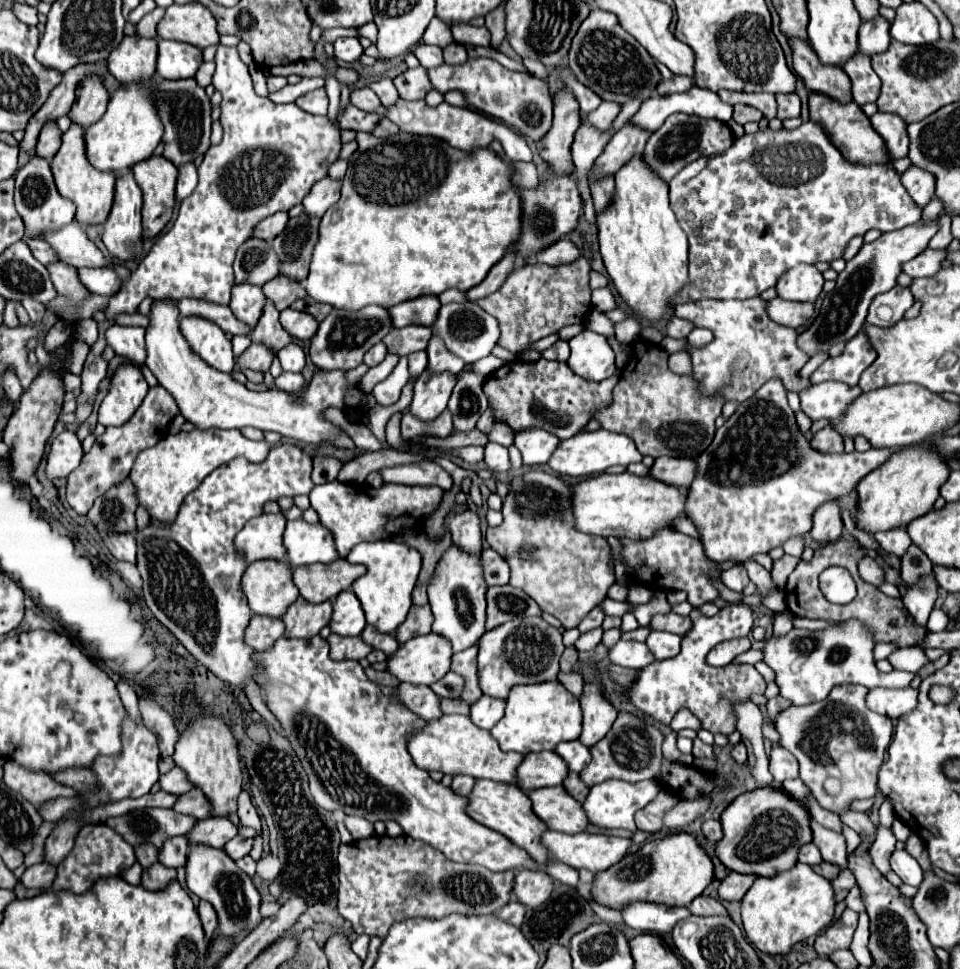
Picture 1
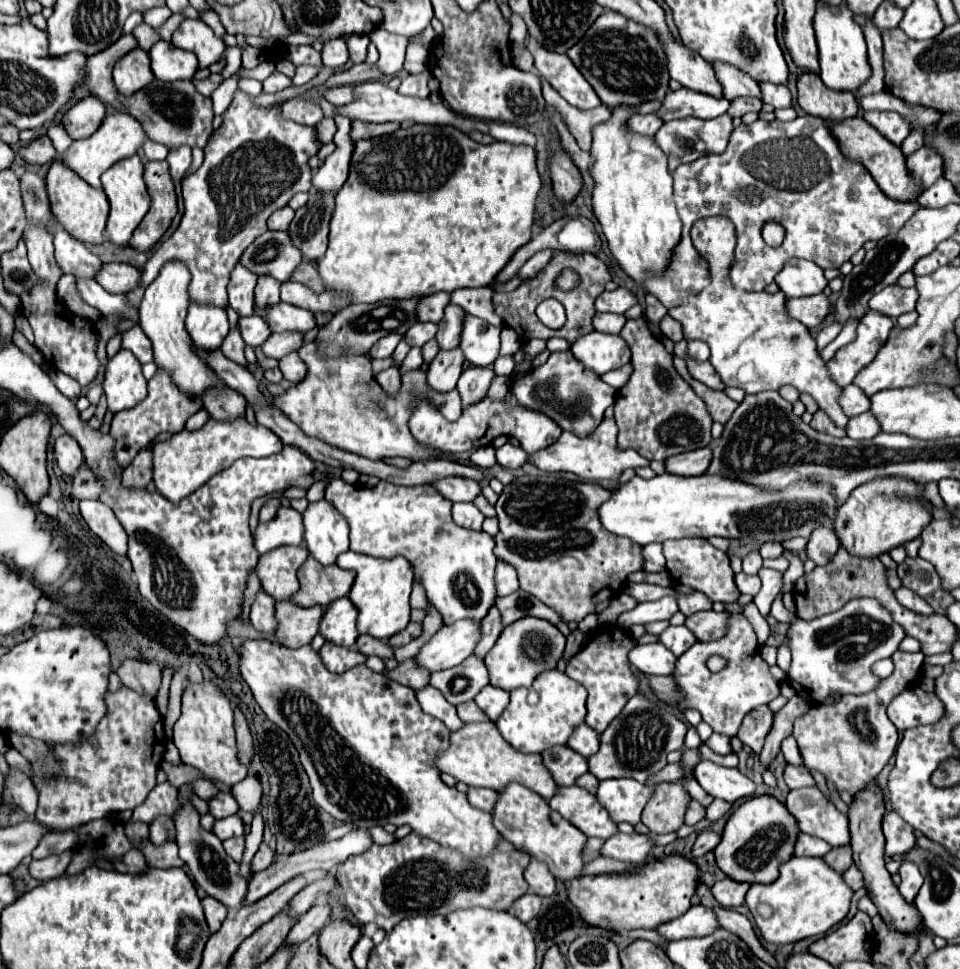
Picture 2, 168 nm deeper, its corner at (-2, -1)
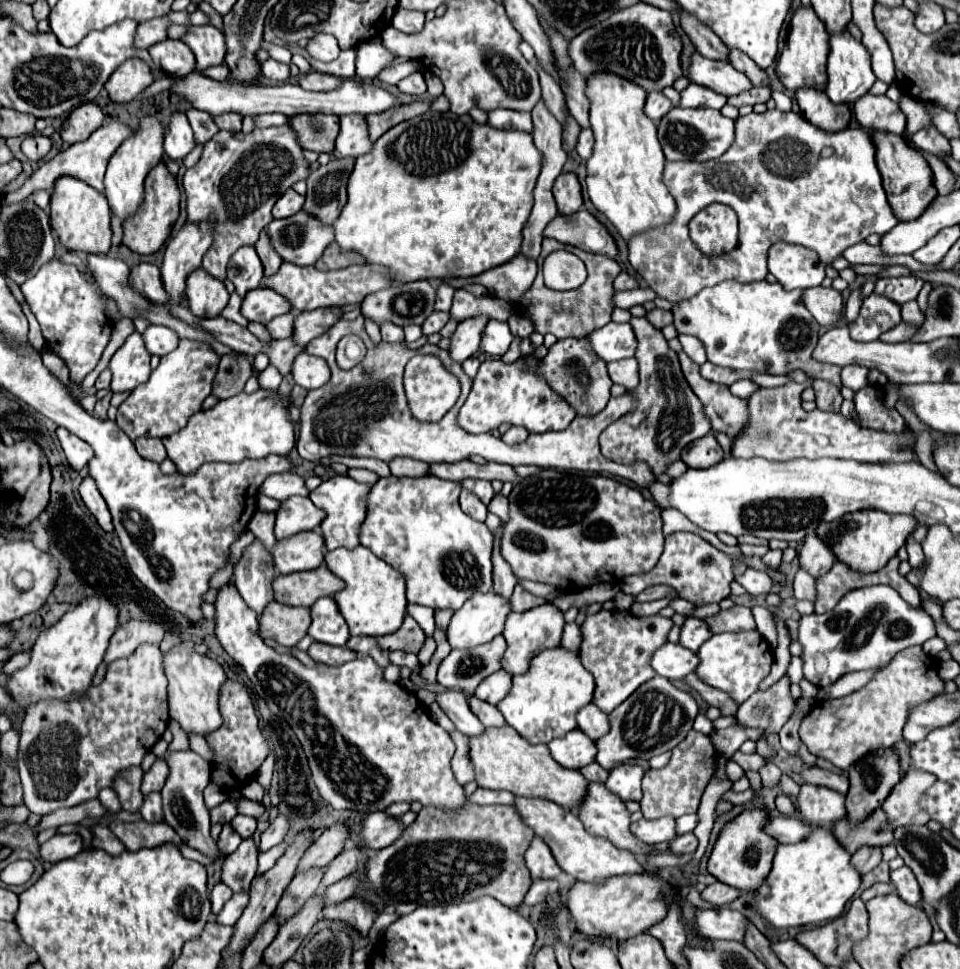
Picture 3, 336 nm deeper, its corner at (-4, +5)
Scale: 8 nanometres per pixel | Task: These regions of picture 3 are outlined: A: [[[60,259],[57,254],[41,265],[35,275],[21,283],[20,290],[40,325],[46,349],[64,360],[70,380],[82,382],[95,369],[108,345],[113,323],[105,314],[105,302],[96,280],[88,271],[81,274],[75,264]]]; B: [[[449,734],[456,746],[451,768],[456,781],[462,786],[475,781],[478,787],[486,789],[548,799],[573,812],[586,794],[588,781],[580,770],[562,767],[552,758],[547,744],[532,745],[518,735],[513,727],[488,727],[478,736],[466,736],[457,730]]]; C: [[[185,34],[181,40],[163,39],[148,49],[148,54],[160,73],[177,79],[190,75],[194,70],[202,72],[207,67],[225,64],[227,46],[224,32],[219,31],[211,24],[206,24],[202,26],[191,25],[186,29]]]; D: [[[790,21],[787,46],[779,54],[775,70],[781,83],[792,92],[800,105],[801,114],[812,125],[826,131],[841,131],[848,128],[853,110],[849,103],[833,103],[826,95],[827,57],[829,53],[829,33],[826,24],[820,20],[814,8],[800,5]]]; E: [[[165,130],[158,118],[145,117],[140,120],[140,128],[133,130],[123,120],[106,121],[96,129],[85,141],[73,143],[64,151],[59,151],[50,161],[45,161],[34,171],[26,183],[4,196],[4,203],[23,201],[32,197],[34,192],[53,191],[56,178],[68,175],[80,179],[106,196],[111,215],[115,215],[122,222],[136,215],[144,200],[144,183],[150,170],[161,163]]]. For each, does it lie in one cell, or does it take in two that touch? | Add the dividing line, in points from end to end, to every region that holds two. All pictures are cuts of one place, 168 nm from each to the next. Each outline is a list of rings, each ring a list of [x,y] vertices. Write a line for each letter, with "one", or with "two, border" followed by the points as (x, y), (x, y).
A: one
B: two, border (469, 736), (467, 756), (471, 763), (475, 780)
C: two, border (181, 39), (191, 51), (196, 69)
D: two, border (824, 90), (815, 86), (802, 86), (795, 92)
E: two, border (134, 131), (117, 147), (107, 160), (102, 178), (103, 191)

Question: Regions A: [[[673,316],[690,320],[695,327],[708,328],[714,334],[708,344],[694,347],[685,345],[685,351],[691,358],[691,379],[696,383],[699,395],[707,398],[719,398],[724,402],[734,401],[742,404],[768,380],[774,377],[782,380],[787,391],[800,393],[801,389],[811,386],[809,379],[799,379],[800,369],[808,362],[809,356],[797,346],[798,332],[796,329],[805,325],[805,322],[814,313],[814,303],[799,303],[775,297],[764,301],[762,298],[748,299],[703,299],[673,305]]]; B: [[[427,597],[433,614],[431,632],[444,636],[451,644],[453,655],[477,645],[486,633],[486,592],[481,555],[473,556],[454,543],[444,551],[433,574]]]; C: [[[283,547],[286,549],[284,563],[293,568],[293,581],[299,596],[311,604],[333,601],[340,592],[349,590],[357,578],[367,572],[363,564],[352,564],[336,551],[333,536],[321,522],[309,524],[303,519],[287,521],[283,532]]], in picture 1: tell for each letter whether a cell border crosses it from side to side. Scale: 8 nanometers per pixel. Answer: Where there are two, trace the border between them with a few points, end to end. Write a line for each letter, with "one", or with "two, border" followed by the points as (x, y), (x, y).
A: two, border (766, 301), (765, 313), (773, 322), (795, 329)
B: one
C: two, border (339, 557), (328, 562), (314, 562), (293, 569)

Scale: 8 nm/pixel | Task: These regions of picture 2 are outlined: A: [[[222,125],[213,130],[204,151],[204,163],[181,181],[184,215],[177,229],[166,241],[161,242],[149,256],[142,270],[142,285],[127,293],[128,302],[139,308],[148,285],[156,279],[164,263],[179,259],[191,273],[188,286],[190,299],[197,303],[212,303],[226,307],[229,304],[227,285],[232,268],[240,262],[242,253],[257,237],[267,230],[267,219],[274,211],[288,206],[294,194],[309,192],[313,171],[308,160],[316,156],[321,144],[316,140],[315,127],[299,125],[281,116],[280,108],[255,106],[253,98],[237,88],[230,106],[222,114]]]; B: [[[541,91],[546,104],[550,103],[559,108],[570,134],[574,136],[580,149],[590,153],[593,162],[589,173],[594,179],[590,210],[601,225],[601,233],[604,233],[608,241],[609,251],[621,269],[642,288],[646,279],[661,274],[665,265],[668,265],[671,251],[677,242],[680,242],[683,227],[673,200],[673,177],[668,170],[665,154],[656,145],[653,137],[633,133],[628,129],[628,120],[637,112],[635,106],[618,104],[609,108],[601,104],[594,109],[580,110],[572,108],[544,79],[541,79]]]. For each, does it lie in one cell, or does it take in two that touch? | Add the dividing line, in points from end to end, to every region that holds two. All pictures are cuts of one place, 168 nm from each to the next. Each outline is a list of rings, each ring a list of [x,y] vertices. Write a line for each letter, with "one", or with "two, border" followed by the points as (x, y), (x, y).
A: one
B: two, border (611, 108), (609, 117), (599, 122), (591, 130), (589, 152)

